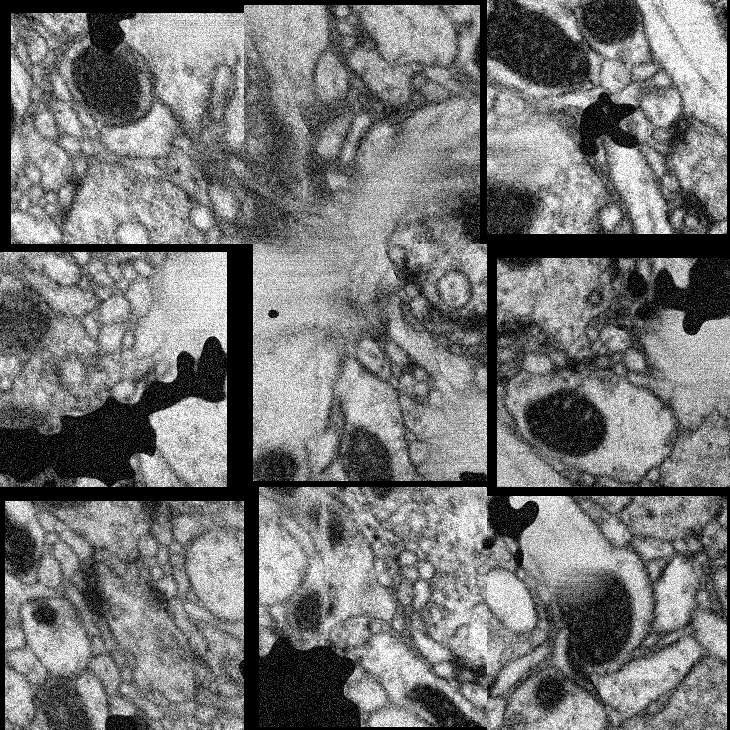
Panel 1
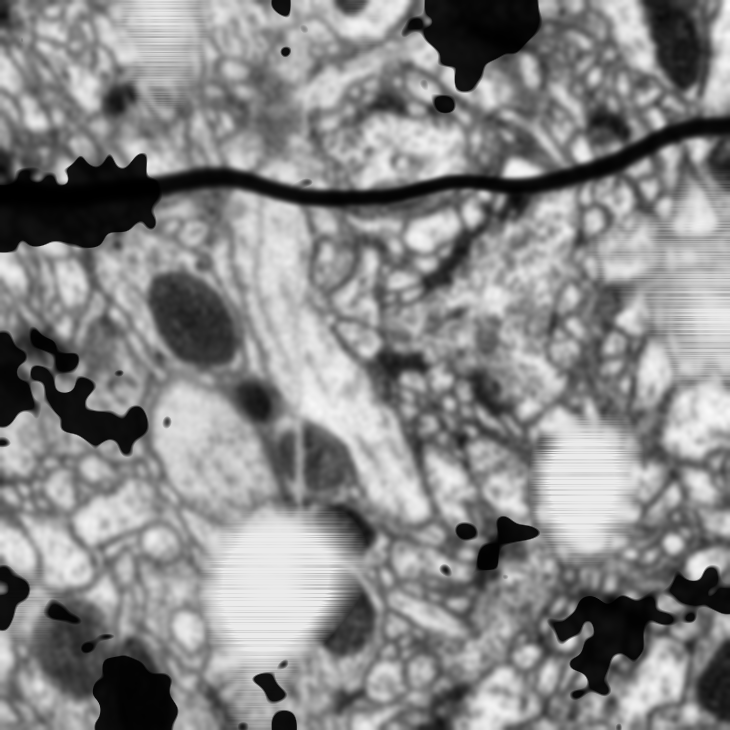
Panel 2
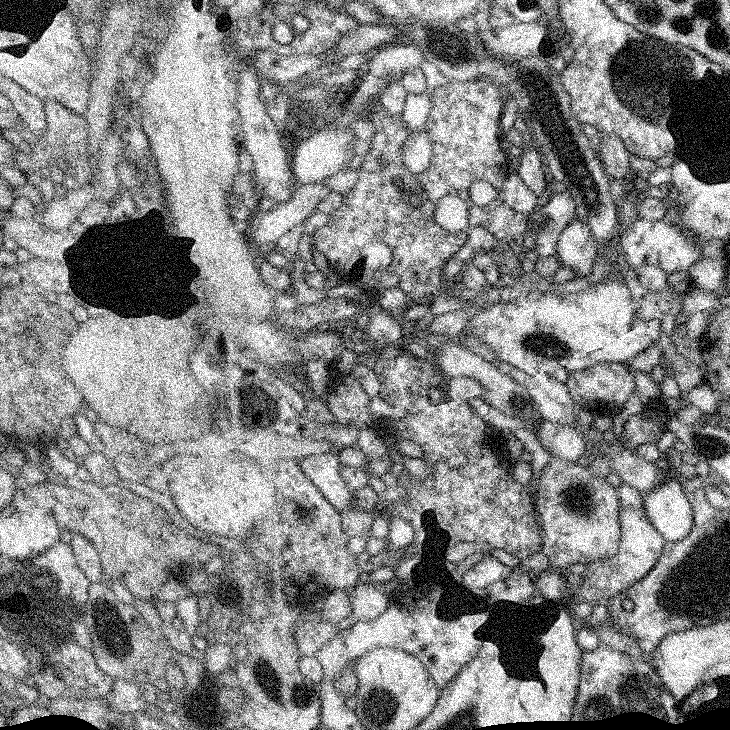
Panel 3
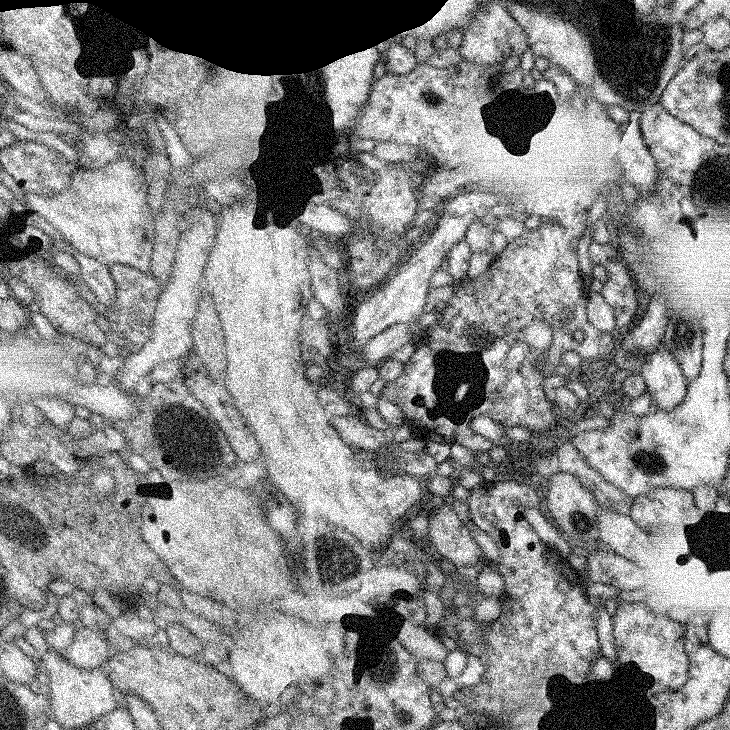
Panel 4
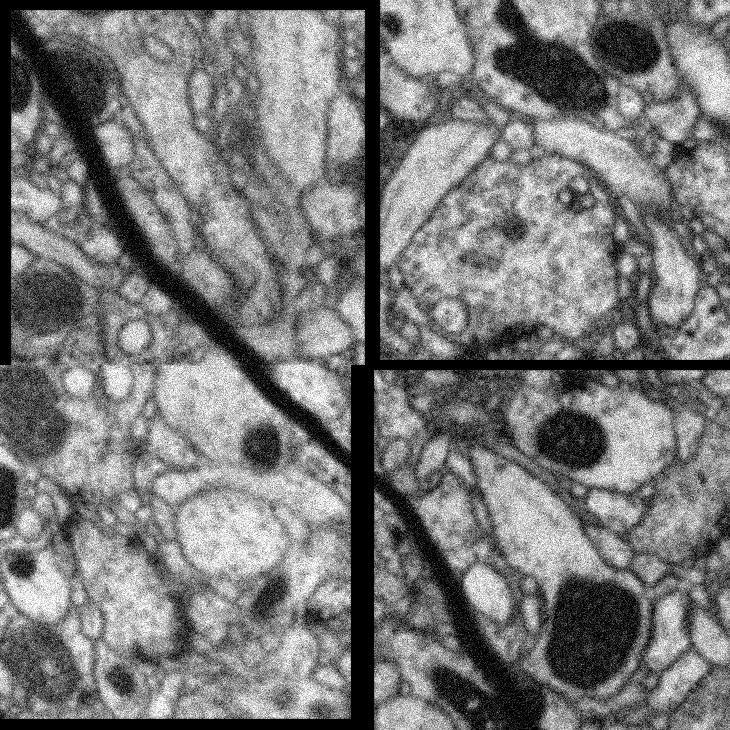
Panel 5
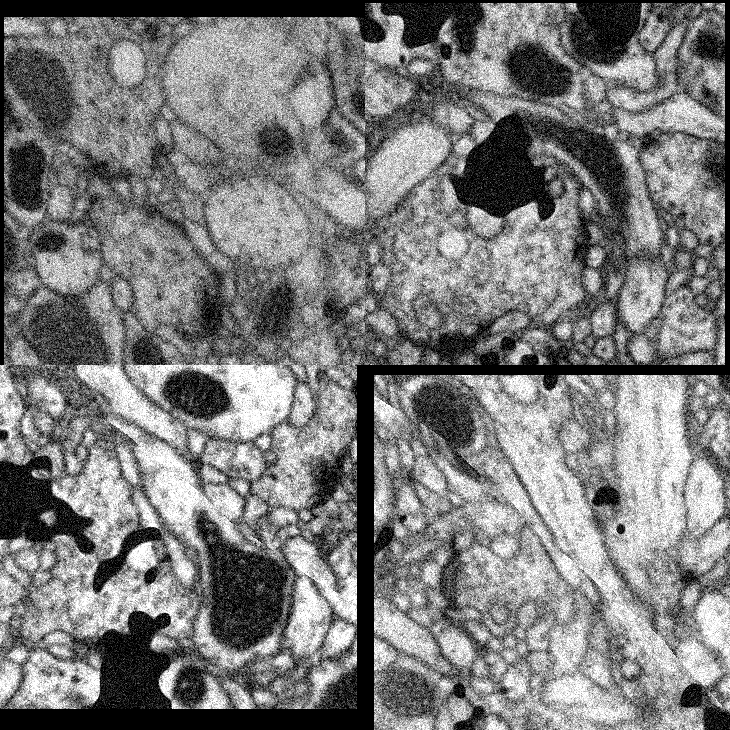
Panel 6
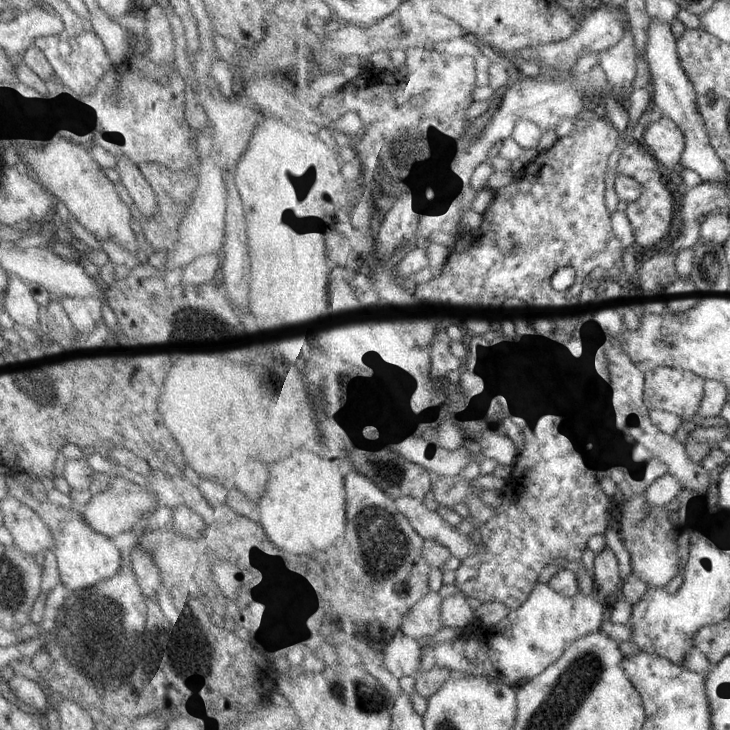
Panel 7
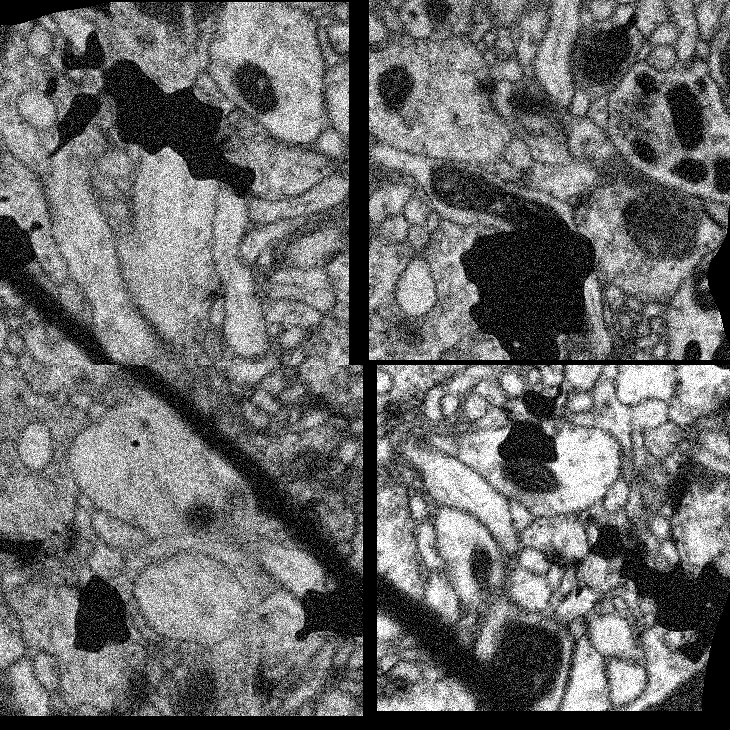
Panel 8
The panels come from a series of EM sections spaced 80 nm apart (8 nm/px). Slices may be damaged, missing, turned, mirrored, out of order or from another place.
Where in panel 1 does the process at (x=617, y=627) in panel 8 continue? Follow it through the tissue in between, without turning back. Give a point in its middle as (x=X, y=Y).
(x=718, y=636)

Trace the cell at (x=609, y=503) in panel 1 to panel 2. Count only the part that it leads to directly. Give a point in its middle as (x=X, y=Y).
(x=642, y=478)

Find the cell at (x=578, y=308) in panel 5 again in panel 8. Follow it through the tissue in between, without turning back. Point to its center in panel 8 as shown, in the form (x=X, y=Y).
(x=375, y=342)

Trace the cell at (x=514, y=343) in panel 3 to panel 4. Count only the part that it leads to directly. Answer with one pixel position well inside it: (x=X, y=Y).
(x=688, y=448)

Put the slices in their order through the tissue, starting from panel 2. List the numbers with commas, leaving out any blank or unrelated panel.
2, 7, 4, 3, 8, 6, 5, 1

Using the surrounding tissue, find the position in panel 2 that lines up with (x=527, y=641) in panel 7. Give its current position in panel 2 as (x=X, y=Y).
(x=480, y=710)

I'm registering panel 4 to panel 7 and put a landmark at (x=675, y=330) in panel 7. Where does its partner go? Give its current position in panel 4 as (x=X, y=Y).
(x=662, y=443)

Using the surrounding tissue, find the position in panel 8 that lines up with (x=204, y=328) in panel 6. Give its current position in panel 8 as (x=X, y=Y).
(x=130, y=706)

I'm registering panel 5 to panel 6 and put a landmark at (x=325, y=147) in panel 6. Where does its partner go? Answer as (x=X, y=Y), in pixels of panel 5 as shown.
(x=310, y=458)

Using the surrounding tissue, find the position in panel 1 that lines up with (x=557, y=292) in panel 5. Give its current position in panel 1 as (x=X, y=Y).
(x=553, y=291)

